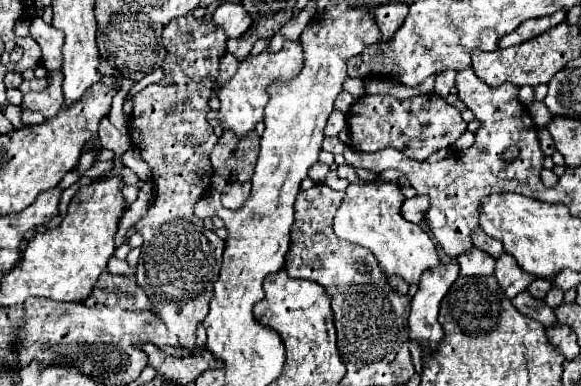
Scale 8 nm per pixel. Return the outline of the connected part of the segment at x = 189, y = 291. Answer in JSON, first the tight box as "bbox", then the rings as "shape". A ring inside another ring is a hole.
{"bbox":[130,16,226,356],"shape":[[[182,16],[172,20],[162,30],[162,42],[166,48],[166,58],[162,62],[164,78],[158,84],[150,84],[138,94],[132,96],[134,112],[130,116],[130,138],[132,144],[140,150],[142,160],[152,168],[152,182],[156,188],[156,198],[148,208],[146,216],[136,222],[136,228],[142,232],[144,244],[142,254],[138,260],[136,282],[146,292],[154,314],[166,324],[170,332],[174,332],[180,340],[182,348],[176,348],[182,356],[190,354],[196,344],[196,326],[206,318],[208,304],[214,296],[214,284],[220,274],[222,266],[222,250],[224,240],[220,240],[212,230],[204,228],[202,220],[194,216],[192,206],[196,200],[212,184],[212,166],[210,166],[210,152],[218,138],[212,132],[212,126],[206,122],[206,114],[210,110],[208,98],[212,84],[218,78],[218,62],[226,52],[226,36],[220,32],[210,18],[196,20],[194,16]]]}

